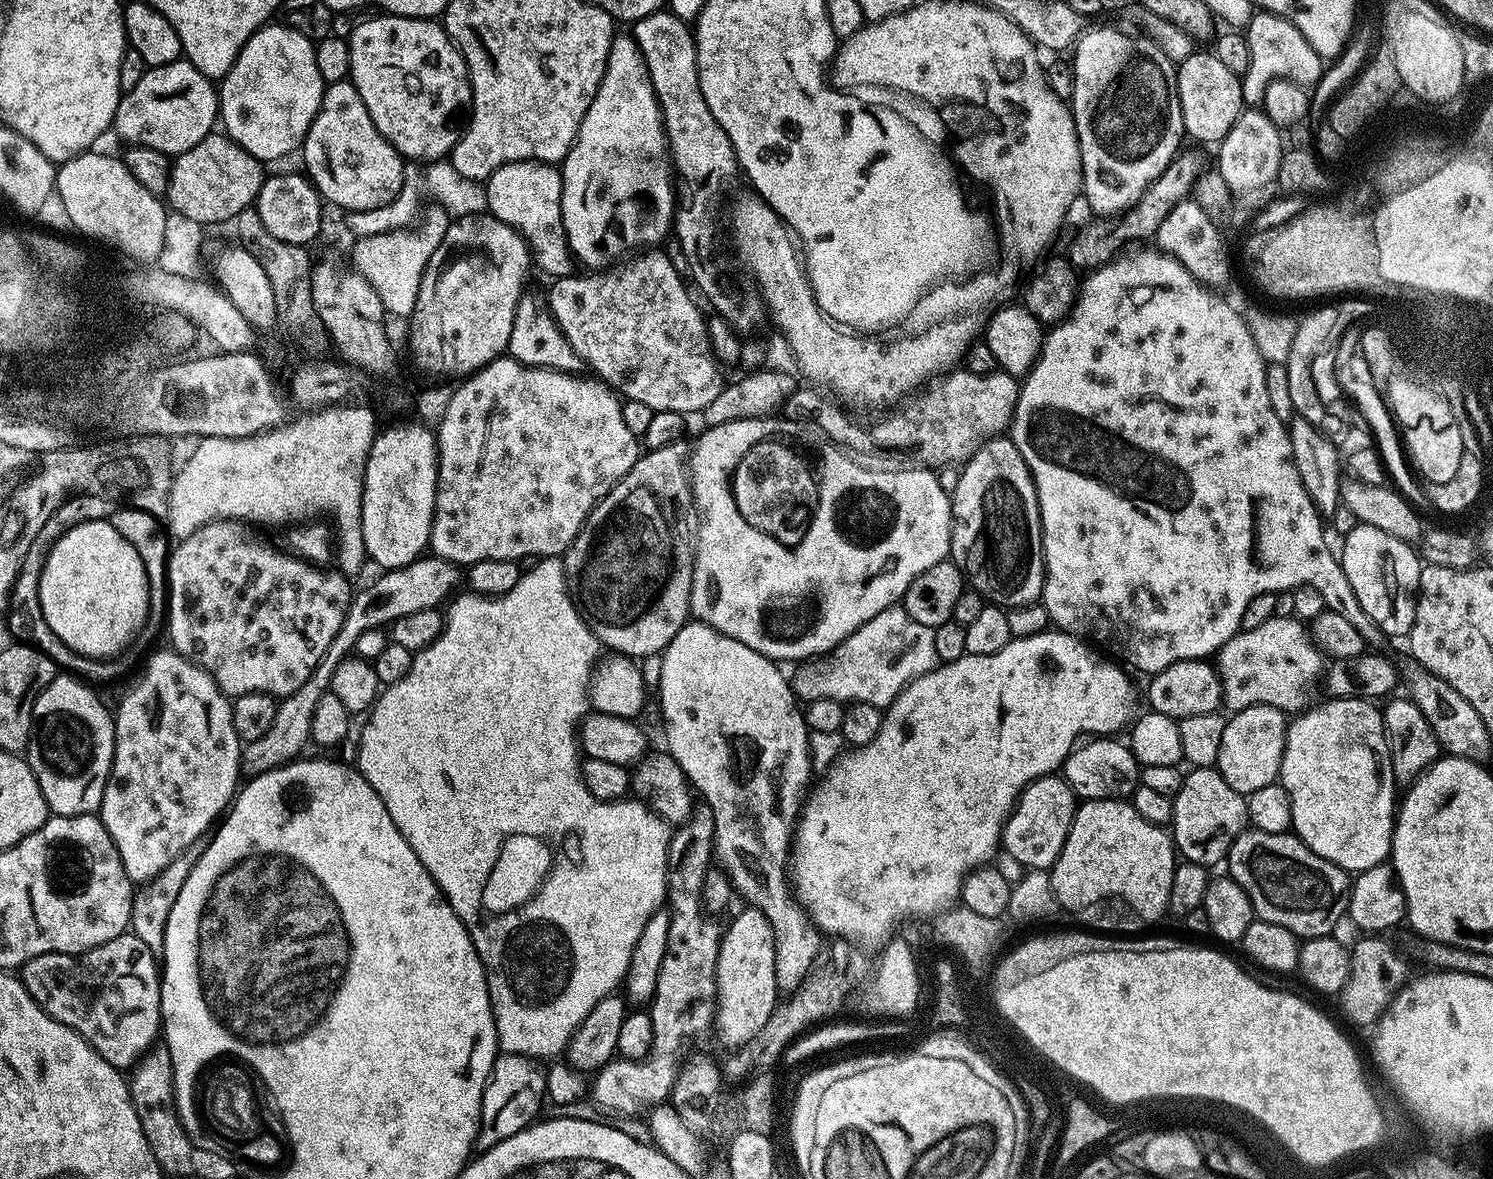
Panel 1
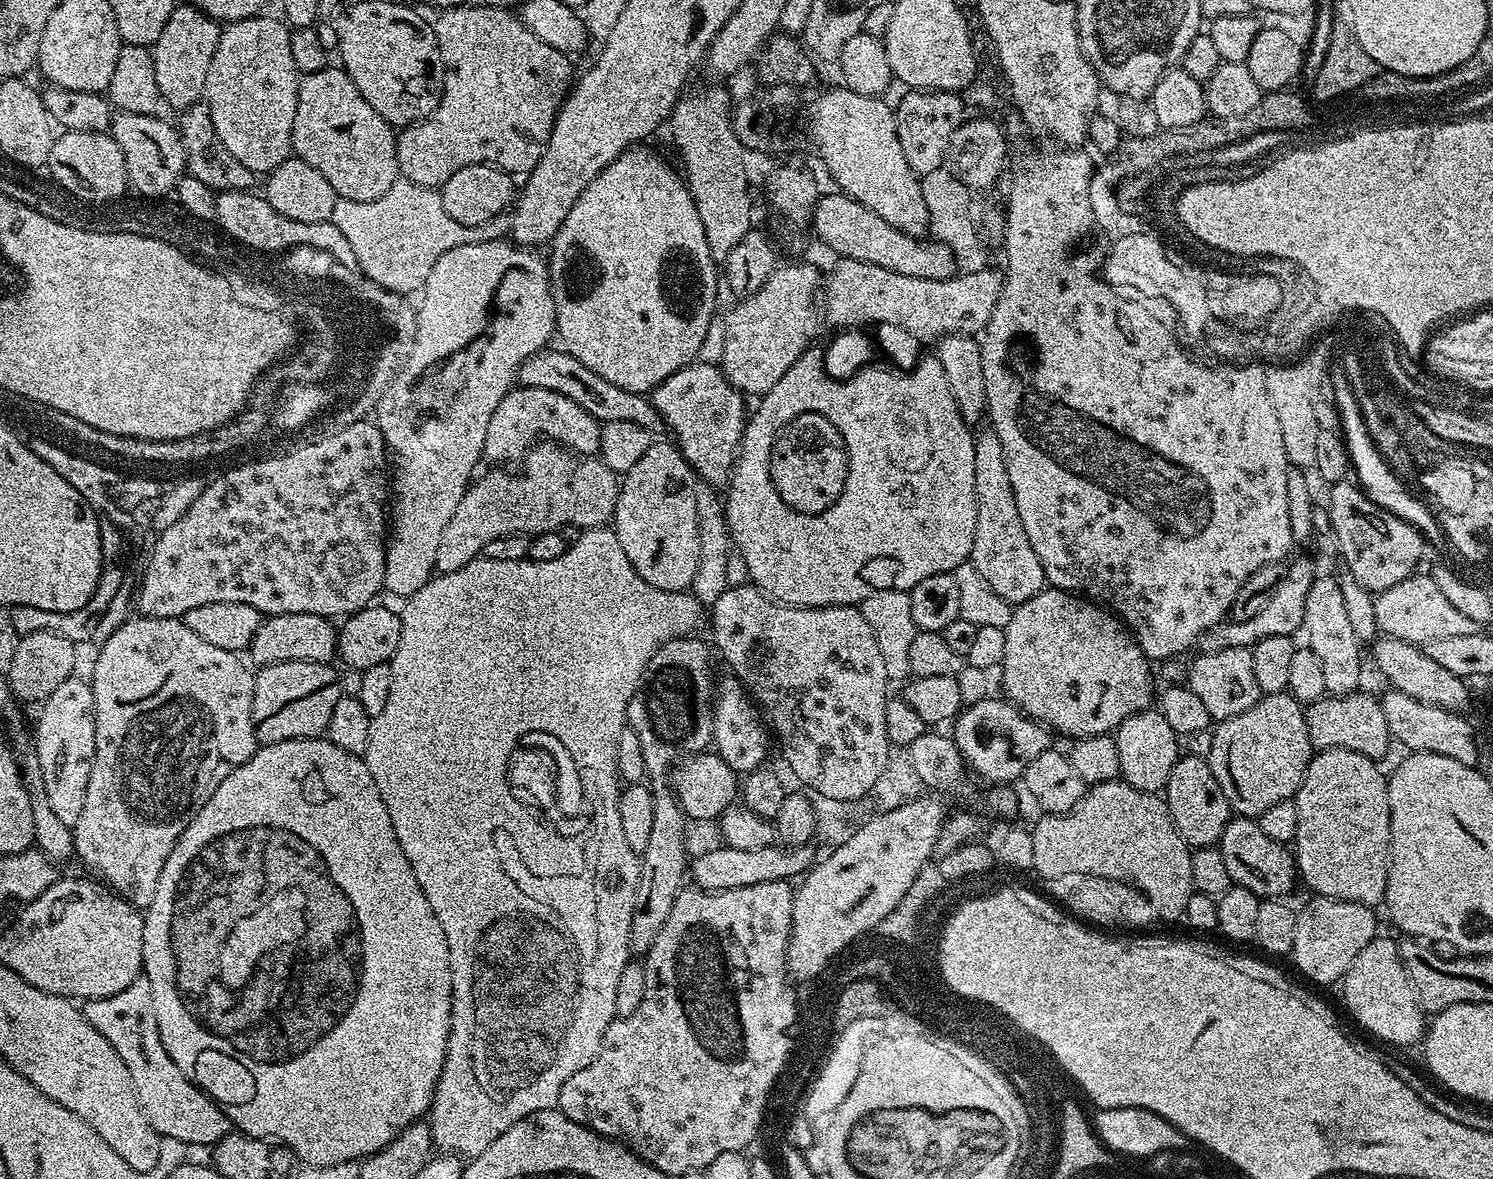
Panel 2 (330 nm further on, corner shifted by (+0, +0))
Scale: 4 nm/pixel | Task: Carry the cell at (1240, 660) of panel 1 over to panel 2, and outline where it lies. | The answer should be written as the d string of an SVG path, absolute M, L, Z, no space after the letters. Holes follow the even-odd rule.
M1357 690L1348 696L1325 695L1324 699L1316 700L1304 708L1304 721L1308 727L1308 737L1313 749L1345 748L1346 750L1354 750L1358 754L1366 754L1366 758L1377 762L1383 761L1383 756L1388 752L1390 737L1386 726L1386 714L1382 714L1380 700L1377 697L1367 696L1364 690Z

